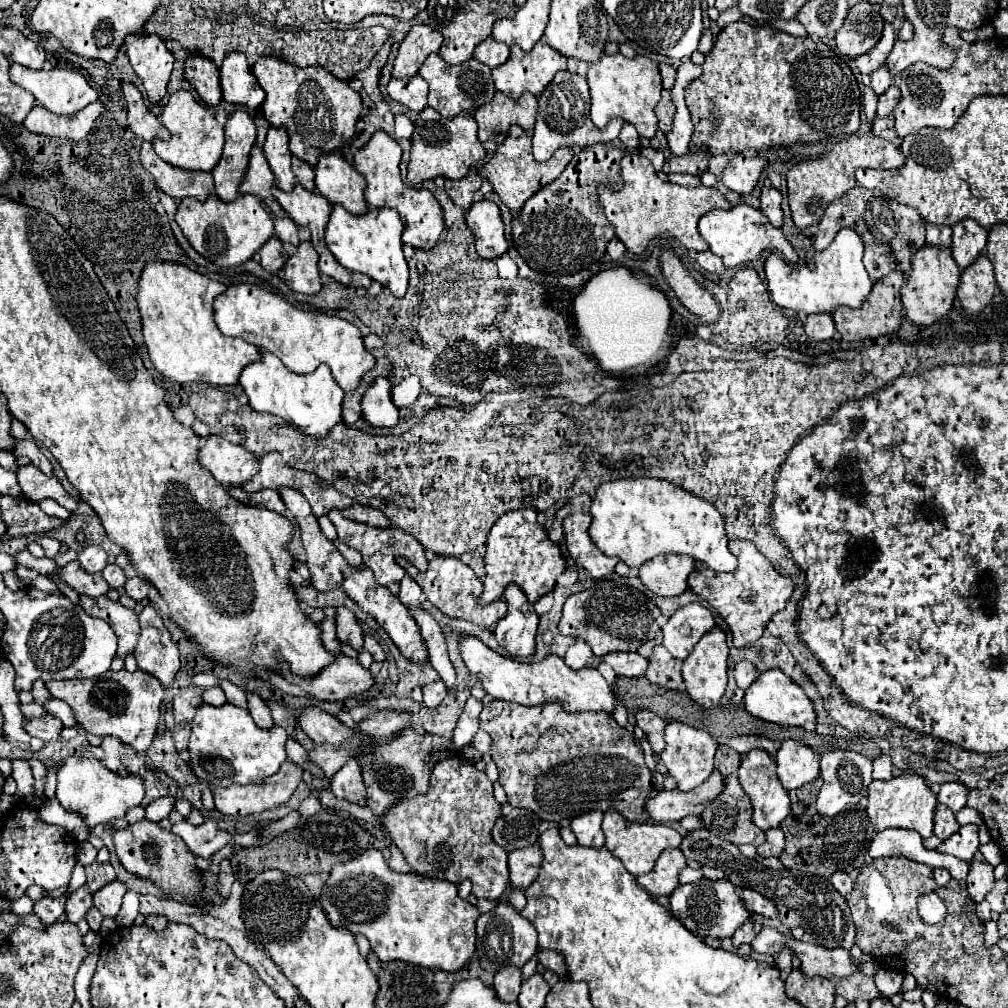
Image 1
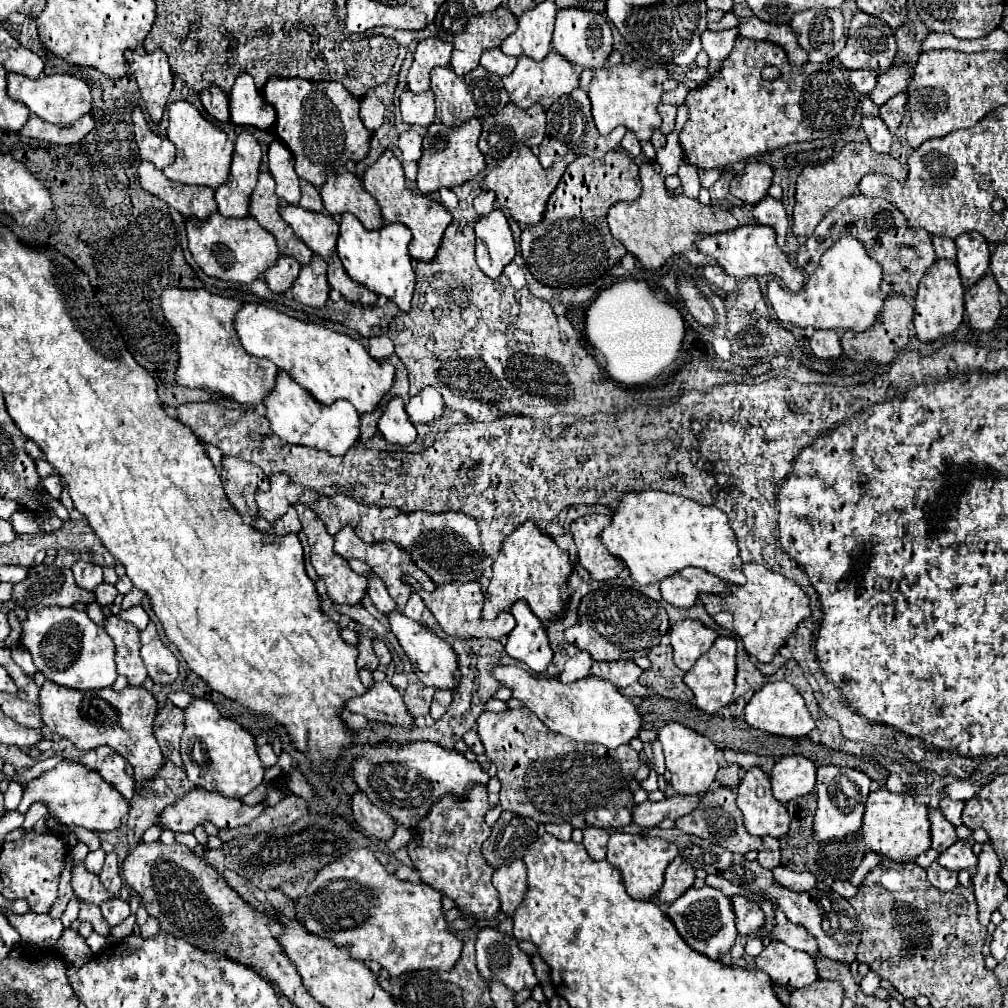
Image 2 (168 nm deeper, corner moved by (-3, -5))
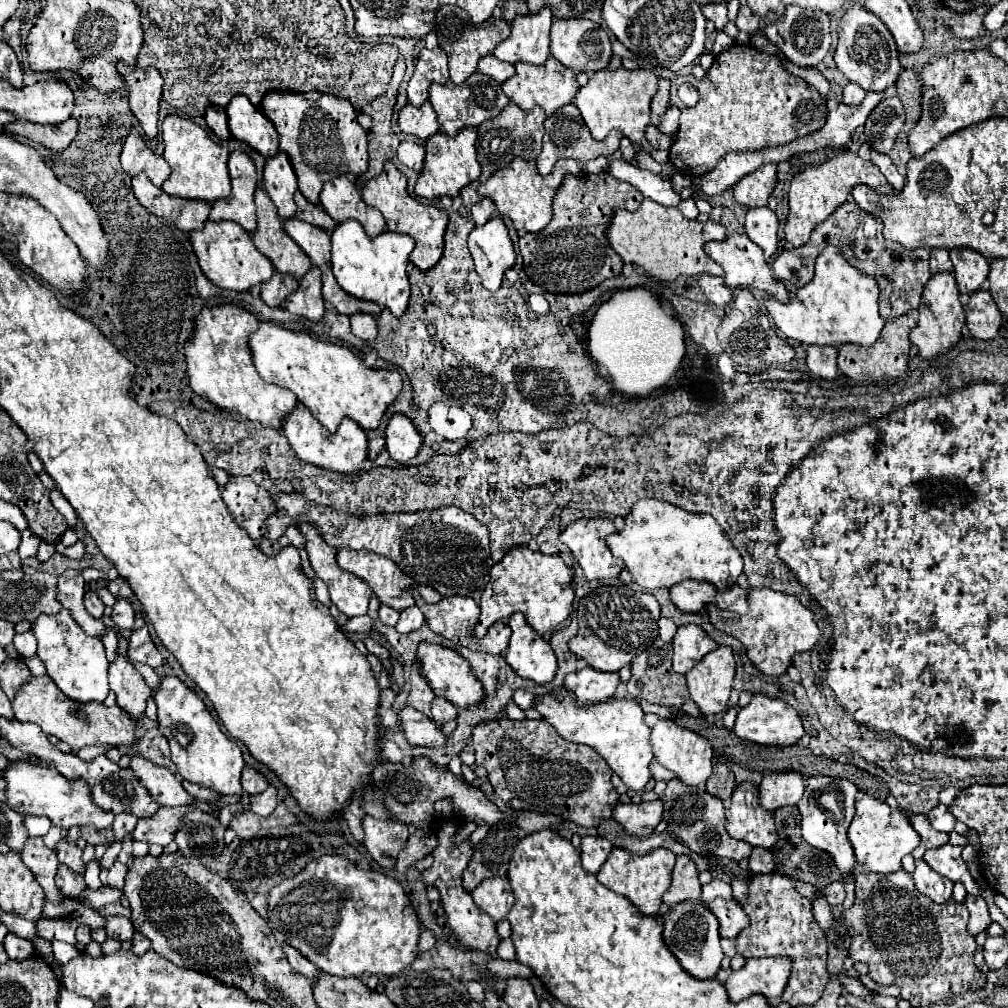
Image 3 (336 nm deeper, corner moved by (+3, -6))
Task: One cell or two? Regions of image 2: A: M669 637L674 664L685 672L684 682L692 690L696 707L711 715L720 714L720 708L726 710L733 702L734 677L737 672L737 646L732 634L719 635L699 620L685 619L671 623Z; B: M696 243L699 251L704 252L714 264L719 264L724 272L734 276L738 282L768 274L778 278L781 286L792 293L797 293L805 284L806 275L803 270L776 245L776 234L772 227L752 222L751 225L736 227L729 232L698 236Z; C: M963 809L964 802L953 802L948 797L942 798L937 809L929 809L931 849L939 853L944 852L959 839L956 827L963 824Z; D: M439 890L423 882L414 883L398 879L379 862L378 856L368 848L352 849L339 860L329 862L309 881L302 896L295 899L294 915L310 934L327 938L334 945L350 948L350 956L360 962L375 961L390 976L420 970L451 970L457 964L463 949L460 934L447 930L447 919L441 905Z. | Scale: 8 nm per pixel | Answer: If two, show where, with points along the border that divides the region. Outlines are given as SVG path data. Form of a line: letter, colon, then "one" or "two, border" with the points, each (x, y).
A: two, border (719, 635), (703, 654), (685, 673)
B: one
C: two, border (938, 807), (939, 811), (955, 827)
D: one

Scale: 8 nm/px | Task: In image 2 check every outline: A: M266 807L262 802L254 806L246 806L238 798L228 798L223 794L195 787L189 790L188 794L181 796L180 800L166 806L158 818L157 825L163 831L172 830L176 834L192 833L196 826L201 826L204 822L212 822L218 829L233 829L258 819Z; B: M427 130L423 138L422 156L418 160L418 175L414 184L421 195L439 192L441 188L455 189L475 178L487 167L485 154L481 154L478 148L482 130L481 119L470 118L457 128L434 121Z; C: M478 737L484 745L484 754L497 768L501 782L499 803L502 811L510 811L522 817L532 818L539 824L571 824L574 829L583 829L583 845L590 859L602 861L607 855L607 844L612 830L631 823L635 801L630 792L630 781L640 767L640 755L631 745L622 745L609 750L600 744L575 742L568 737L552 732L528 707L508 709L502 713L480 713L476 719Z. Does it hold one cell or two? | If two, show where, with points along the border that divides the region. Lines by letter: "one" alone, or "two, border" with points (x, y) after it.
A: one
B: one
C: two, border (582, 828), (587, 825), (593, 825), (595, 827), (604, 827), (611, 831)

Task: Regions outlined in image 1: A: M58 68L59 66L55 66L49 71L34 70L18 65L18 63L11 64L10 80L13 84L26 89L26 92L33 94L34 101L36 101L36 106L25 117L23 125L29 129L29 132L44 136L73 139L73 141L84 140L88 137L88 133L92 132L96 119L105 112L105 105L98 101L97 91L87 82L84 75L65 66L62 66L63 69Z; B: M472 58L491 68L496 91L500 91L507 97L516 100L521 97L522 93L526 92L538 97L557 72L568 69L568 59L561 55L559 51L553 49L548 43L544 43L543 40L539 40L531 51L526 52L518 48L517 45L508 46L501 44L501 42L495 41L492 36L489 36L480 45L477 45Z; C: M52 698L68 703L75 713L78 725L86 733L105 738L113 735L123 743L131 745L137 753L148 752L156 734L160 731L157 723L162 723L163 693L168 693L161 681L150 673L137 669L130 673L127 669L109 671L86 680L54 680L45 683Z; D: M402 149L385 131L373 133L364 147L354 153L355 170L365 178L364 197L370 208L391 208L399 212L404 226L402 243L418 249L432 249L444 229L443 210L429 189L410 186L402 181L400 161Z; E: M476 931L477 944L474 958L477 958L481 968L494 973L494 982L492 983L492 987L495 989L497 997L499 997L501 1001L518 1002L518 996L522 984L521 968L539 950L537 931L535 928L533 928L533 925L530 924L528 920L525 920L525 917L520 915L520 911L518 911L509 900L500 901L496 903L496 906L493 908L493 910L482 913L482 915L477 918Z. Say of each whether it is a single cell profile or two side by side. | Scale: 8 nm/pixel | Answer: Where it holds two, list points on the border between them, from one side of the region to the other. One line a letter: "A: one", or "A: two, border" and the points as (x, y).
A: two, border (97, 101), (94, 100), (76, 112), (67, 115), (56, 114), (44, 107), (36, 106)
B: two, border (510, 46), (506, 59), (491, 69)
C: one
D: one
E: two, border (520, 968), (514, 964), (506, 964), (501, 966), (495, 973)

